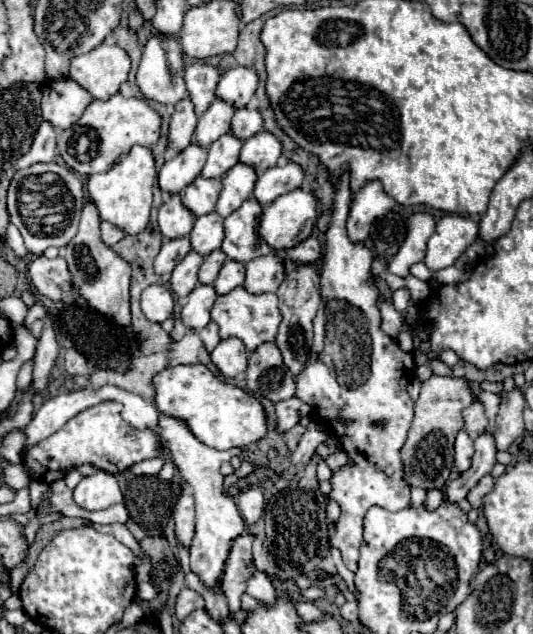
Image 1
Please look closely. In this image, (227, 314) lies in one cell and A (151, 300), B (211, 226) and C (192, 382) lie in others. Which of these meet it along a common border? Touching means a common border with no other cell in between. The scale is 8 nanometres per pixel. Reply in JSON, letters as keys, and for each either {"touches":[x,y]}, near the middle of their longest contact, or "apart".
{"A":"apart","B":"apart","C":"apart"}

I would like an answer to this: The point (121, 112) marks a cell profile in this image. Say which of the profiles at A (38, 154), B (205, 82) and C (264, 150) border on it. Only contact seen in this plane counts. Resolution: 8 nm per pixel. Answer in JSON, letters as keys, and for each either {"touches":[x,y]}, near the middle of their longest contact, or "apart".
{"A":{"touches":[56,143]},"B":"apart","C":"apart"}

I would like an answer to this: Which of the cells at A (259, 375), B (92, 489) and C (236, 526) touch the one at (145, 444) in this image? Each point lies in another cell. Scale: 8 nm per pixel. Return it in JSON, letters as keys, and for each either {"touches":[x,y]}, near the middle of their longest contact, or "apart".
{"A":"apart","B":{"touches":[108,472]},"C":{"touches":[158,436]}}

